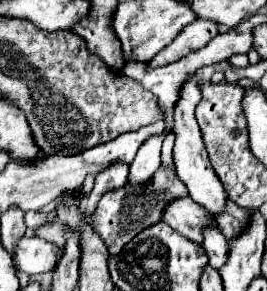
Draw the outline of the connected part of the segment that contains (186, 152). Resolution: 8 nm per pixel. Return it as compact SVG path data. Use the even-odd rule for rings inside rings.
M193 73L185 81L185 85L181 87L179 99L177 99L175 109L173 109L173 121L175 121L175 127L173 127L173 133L175 133L173 157L175 157L177 175L187 185L191 199L195 203L207 207L213 215L217 215L217 211L221 211L221 207L225 205L227 197L225 197L225 189L221 187L221 181L217 179L217 175L215 175L215 171L209 163L209 157L207 157L207 151L205 151L205 145L203 145L203 137L201 137L201 129L199 129L199 123L195 119L195 107L197 107L199 101L201 101L201 83L199 83L199 75Z

